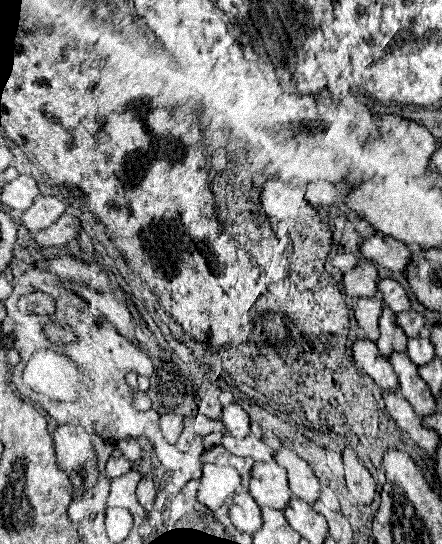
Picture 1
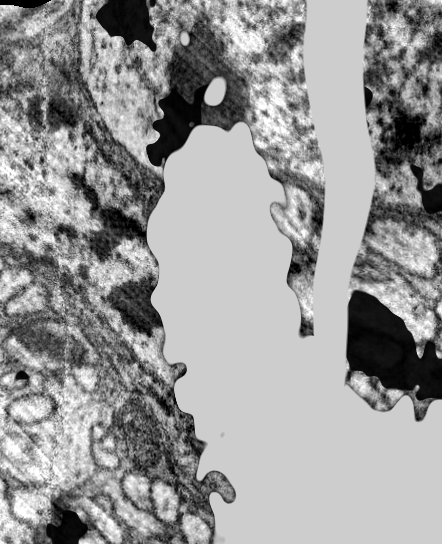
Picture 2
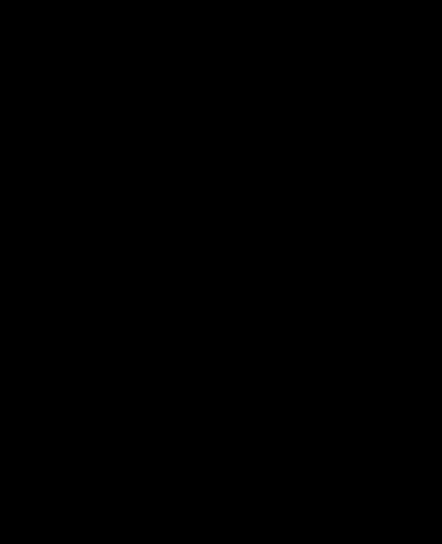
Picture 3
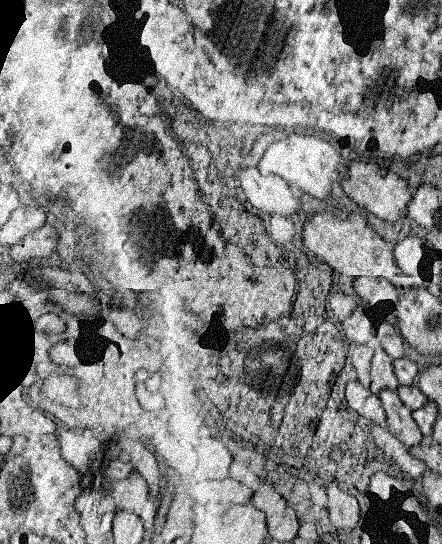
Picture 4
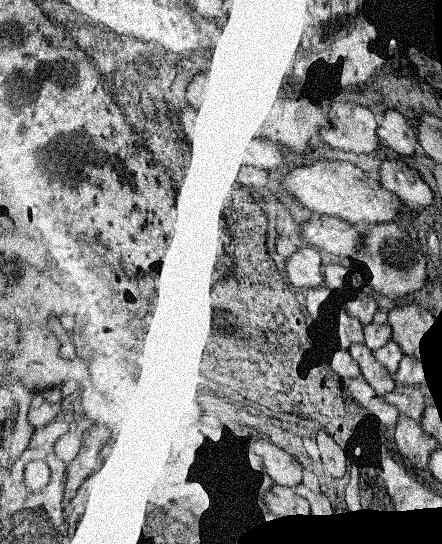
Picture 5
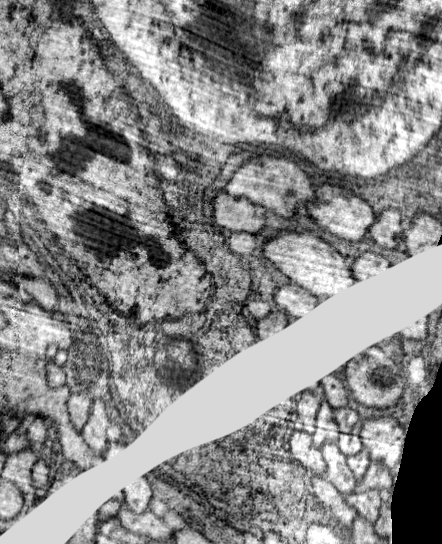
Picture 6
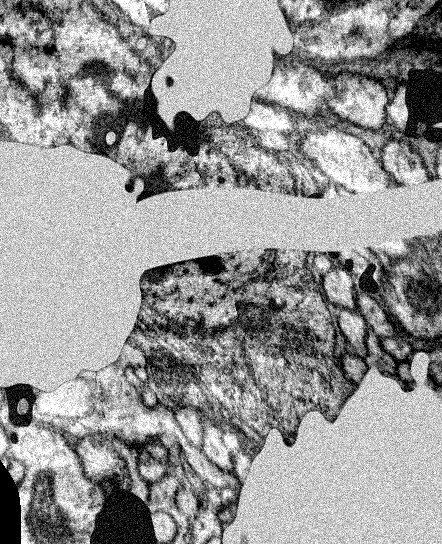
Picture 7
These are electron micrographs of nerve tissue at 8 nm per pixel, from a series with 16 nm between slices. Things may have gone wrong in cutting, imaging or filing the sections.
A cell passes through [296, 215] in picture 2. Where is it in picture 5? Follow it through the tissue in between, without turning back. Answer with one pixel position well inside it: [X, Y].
[291, 121]

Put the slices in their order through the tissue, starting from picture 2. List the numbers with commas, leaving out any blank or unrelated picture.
2, 4, 6, 1, 7, 5

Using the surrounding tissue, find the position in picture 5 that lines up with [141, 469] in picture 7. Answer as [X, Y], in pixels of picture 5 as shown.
[30, 414]

